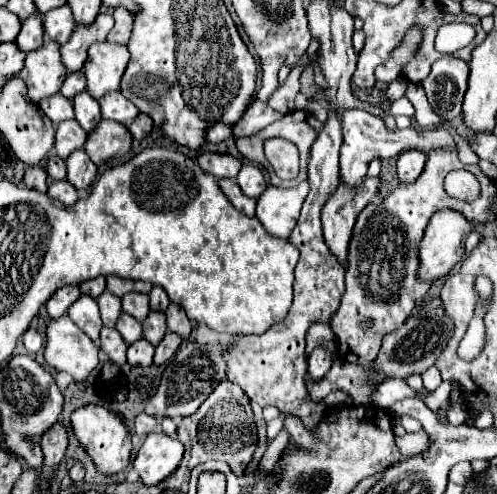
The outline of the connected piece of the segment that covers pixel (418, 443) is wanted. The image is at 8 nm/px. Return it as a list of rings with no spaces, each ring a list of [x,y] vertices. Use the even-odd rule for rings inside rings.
[[[423,431],[417,433],[407,433],[405,437],[397,437],[397,445],[403,453],[403,457],[415,457],[415,455],[425,455],[427,449],[431,447],[429,443],[429,435]]]

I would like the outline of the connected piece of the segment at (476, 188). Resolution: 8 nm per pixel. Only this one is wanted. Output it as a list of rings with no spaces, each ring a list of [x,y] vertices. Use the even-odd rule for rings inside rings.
[[[465,169],[451,171],[445,181],[445,189],[449,195],[455,195],[459,199],[473,202],[480,195],[480,184],[477,177]]]

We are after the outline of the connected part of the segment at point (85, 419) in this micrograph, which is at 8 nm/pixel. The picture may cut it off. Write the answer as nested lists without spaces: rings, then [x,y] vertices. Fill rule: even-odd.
[[[85,405],[71,415],[71,425],[79,443],[93,459],[97,471],[101,471],[103,475],[113,475],[127,467],[131,459],[131,433],[115,413],[99,405]]]

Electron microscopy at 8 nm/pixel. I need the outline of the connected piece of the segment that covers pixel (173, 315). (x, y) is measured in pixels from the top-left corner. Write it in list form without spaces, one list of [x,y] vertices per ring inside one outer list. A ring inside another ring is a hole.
[[[171,303],[171,305],[167,307],[165,315],[167,315],[167,327],[169,327],[169,331],[173,331],[173,333],[177,333],[179,337],[187,339],[189,333],[191,333],[191,323],[189,323],[185,311],[183,311],[179,305]]]

